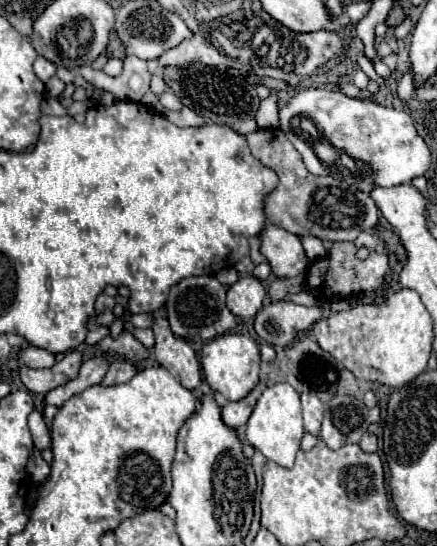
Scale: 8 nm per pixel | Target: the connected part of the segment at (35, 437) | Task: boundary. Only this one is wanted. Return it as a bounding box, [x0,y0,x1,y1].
[28,411,50,451]

